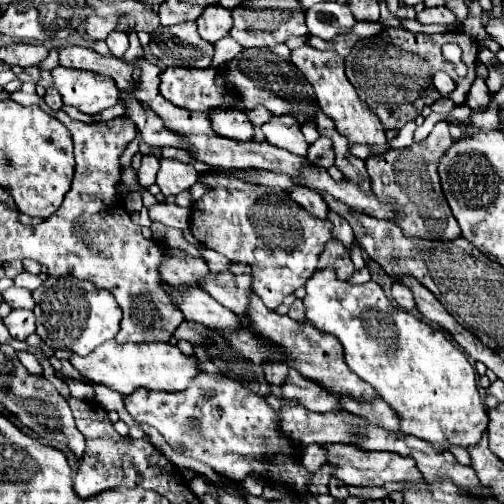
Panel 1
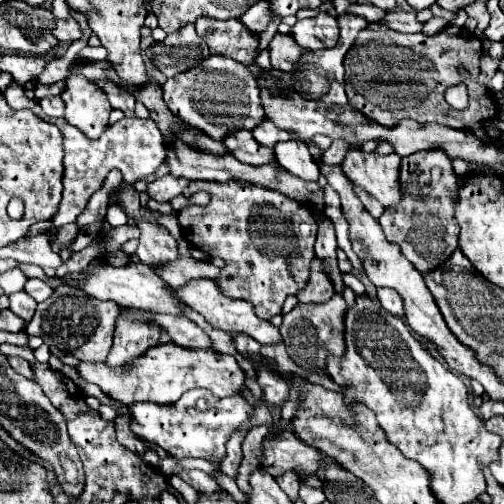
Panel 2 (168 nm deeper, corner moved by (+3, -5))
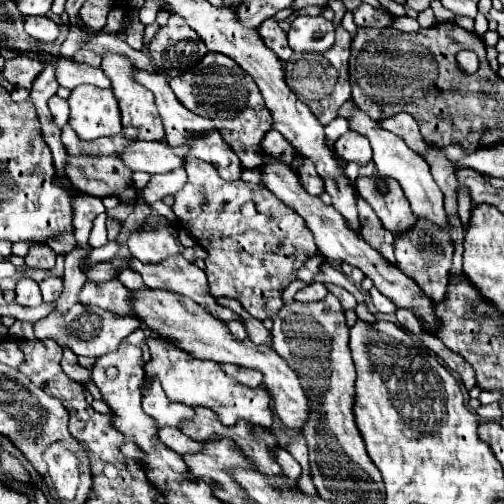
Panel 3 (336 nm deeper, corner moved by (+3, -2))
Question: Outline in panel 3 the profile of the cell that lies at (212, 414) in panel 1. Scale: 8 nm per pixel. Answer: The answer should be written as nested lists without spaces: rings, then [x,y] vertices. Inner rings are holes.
[[[151,381],[143,389],[143,411],[153,417],[159,427],[179,425],[183,419],[193,419],[193,407],[169,401],[159,381]]]

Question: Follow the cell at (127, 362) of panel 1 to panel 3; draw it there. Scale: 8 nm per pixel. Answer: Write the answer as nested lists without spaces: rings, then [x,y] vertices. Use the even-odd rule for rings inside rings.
[[[158,337],[147,339],[150,349],[151,361],[149,361],[149,375],[157,375],[163,383],[165,395],[175,403],[187,403],[187,405],[203,405],[217,413],[219,421],[225,427],[235,425],[237,421],[247,421],[251,427],[271,427],[273,423],[273,411],[271,411],[271,397],[267,395],[265,387],[245,387],[225,375],[215,361],[201,361],[193,359],[179,347],[175,347],[170,341]]]

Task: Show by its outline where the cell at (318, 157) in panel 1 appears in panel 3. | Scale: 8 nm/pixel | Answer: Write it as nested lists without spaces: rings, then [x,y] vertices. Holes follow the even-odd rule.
[[[347,131],[343,137],[337,139],[335,143],[335,151],[347,159],[347,161],[355,161],[359,165],[367,165],[371,161],[371,145],[367,139],[363,139],[363,135],[355,133],[355,131]]]

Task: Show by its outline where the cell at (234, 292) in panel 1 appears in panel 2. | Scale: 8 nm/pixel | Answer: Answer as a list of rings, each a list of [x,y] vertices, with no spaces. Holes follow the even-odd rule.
[[[179,256],[171,266],[159,266],[155,272],[169,284],[169,286],[185,286],[191,280],[199,278],[209,278],[215,280],[219,278],[219,268],[213,266],[211,262],[195,260],[191,256]]]

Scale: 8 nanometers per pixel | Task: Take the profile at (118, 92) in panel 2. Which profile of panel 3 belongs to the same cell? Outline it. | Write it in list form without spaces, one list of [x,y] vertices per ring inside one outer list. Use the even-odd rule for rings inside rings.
[[[45,45],[35,47],[33,55],[35,55],[35,59],[39,59],[43,63],[51,63],[55,67],[55,77],[57,77],[57,83],[61,87],[75,89],[81,83],[89,83],[89,85],[95,85],[95,87],[109,87],[111,85],[111,81],[103,75],[101,69],[89,67],[89,65],[79,65],[69,57],[55,55]]]

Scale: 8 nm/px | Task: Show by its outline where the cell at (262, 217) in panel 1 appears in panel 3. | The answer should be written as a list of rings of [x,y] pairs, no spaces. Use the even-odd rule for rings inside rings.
[[[185,157],[185,169],[189,179],[185,187],[175,193],[173,212],[178,226],[189,231],[209,253],[205,263],[211,295],[215,299],[237,299],[243,309],[259,321],[273,317],[283,307],[279,299],[281,281],[295,273],[305,259],[317,251],[311,231],[295,209],[275,199],[263,185],[223,181],[211,163],[195,157]],[[180,205],[189,209],[181,210]]]

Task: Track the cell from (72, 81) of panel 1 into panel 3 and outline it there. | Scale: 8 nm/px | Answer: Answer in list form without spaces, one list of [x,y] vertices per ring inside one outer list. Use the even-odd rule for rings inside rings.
[[[79,85],[77,89],[73,89],[73,93],[71,93],[71,97],[67,101],[69,101],[69,107],[71,107],[69,125],[73,127],[73,131],[77,133],[79,139],[91,141],[91,139],[99,139],[99,137],[109,137],[109,135],[119,135],[121,133],[121,111],[119,111],[117,99],[115,99],[111,89]]]

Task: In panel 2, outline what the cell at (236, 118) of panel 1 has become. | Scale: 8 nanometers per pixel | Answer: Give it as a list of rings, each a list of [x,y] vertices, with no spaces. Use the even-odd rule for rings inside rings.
[[[237,130],[235,134],[223,138],[223,144],[229,148],[229,152],[251,166],[261,166],[261,164],[269,164],[275,162],[275,152],[273,148],[265,148],[259,146],[253,138],[253,134],[249,130]]]

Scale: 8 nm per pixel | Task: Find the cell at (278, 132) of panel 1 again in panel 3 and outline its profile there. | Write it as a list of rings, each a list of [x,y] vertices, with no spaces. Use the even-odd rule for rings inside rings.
[[[303,159],[303,167],[299,171],[299,179],[303,183],[303,187],[307,189],[309,195],[321,195],[325,189],[323,189],[323,179],[319,179],[313,163],[309,159]]]

